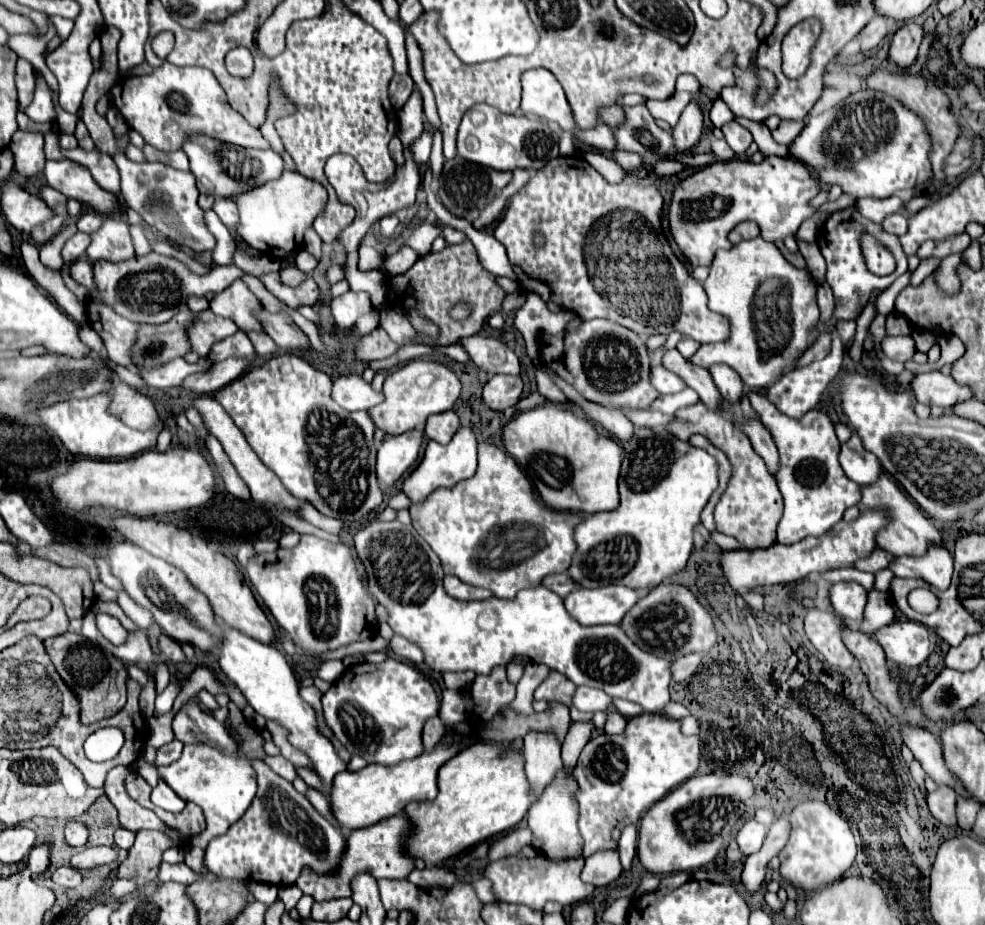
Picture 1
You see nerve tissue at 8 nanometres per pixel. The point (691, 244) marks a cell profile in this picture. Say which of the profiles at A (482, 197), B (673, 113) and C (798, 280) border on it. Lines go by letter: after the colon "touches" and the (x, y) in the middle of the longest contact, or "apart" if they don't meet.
A: apart
B: apart
C: touches (719, 250)

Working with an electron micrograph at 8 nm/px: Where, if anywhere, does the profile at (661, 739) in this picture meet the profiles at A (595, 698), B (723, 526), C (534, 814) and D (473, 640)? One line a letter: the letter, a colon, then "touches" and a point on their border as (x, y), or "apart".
A: apart
B: apart
C: touches (577, 813)
D: touches (653, 712)

